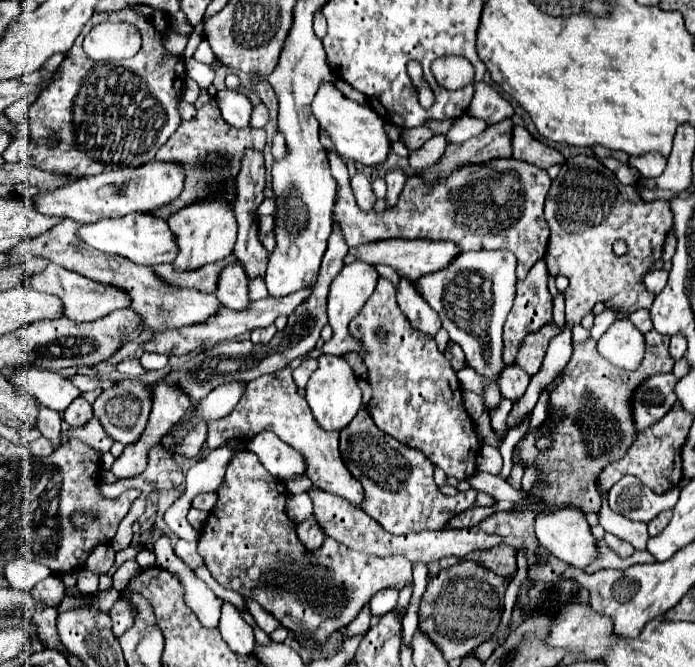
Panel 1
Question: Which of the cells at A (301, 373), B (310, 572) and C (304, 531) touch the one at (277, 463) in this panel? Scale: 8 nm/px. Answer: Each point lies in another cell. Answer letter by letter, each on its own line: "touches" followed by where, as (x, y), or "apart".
A: apart
B: touches (265, 467)
C: apart

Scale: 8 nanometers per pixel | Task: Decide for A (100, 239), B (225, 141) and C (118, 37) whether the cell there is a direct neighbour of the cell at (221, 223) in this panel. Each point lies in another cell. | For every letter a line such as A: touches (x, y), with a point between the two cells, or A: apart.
A: touches (175, 240)
B: touches (195, 203)
C: apart

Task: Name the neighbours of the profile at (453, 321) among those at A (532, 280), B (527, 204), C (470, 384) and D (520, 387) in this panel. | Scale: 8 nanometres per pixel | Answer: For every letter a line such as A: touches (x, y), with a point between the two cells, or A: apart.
A: touches (504, 322)
B: touches (498, 249)
C: touches (477, 375)
D: touches (498, 384)

